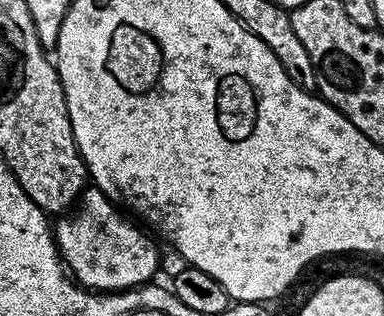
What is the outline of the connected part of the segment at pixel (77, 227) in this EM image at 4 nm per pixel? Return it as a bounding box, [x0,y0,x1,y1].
[52,185,160,293]

